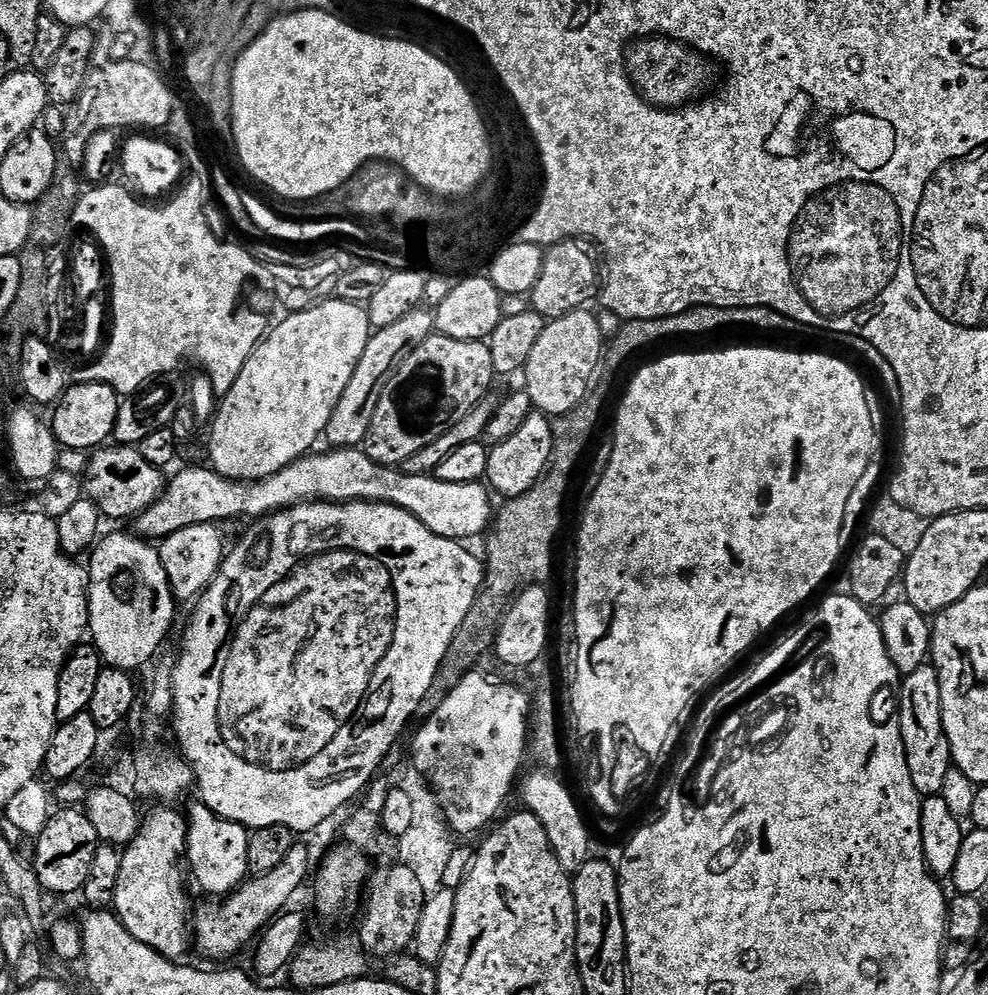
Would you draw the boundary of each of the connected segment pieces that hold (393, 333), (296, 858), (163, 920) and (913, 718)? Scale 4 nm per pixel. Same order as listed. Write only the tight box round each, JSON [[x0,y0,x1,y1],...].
[[323,306,434,449],[194,842,312,962],[112,806,190,961],[898,663,954,797]]

